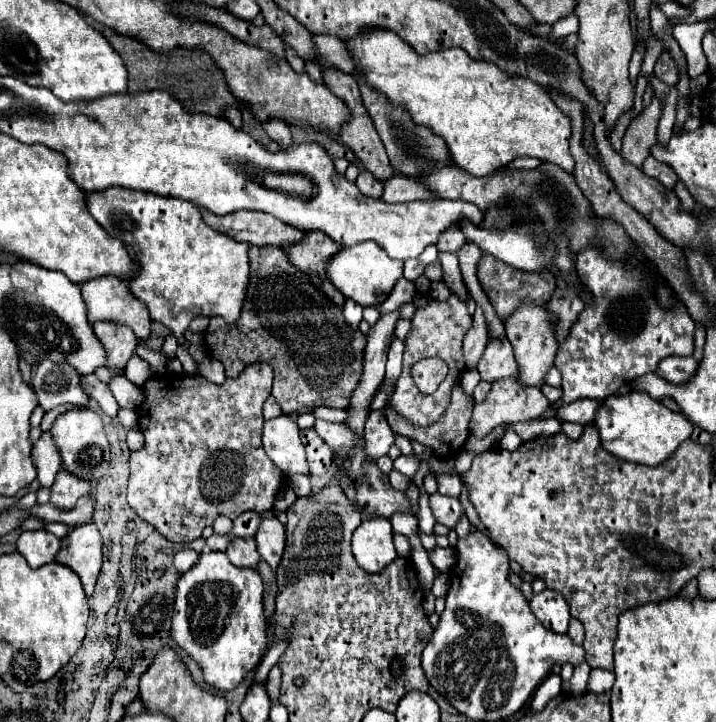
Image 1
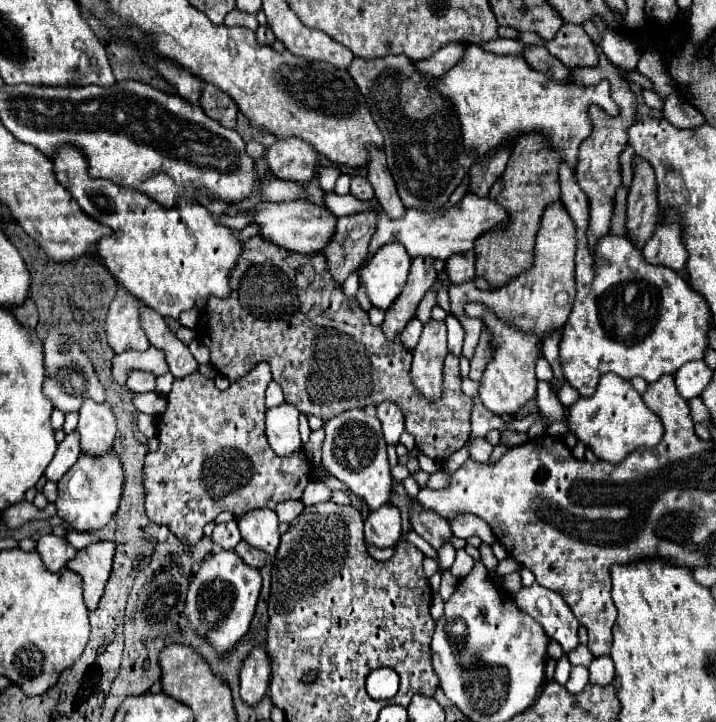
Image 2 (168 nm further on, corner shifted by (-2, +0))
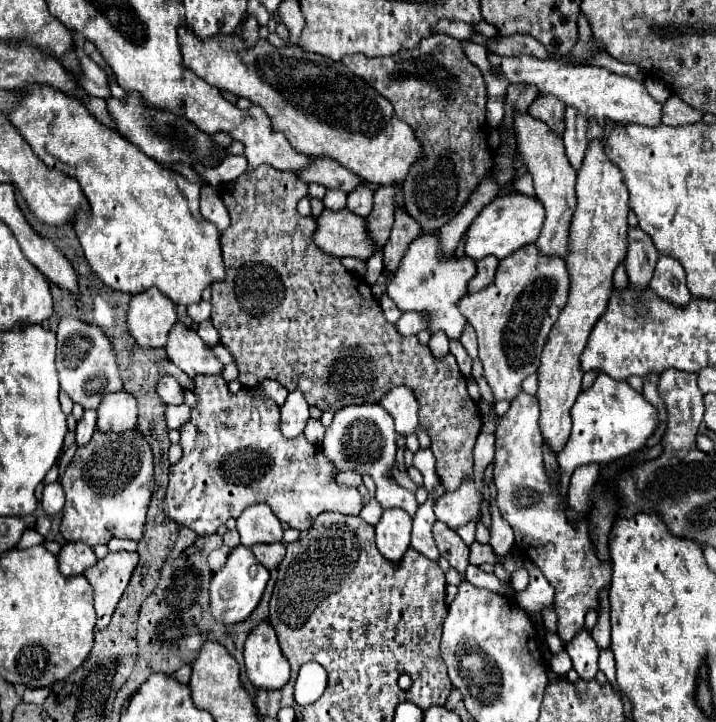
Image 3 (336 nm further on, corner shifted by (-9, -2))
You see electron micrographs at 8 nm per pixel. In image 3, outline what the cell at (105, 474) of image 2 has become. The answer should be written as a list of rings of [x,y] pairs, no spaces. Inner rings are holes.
[[[134,428],[122,434],[116,432],[94,432],[92,440],[78,448],[66,472],[62,474],[60,484],[66,492],[66,504],[62,510],[60,534],[66,542],[84,542],[88,546],[108,544],[110,538],[130,538],[140,540],[146,528],[146,512],[150,506],[152,490],[154,490],[154,456],[144,434]]]

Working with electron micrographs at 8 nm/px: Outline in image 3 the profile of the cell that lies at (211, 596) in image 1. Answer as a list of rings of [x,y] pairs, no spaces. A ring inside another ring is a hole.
[[[236,546],[228,556],[226,566],[214,574],[210,584],[210,608],[214,618],[218,618],[218,622],[224,624],[236,624],[246,620],[252,614],[252,610],[258,606],[268,578],[270,578],[268,570],[254,558],[252,550],[244,546]]]

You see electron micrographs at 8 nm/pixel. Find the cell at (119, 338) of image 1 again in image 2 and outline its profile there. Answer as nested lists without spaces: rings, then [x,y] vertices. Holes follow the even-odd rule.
[[[119,288],[105,318],[107,342],[115,354],[127,350],[147,350],[149,342],[139,324],[137,298],[125,288]]]

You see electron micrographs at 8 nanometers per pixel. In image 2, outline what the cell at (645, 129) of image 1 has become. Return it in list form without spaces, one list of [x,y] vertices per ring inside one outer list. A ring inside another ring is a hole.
[[[633,158],[633,182],[627,196],[629,240],[643,248],[657,220],[657,182],[655,170],[647,160]]]

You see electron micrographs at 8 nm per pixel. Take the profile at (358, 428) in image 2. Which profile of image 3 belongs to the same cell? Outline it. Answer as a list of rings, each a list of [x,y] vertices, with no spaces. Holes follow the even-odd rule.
[[[350,404],[334,412],[334,420],[326,428],[322,450],[330,458],[330,462],[334,462],[334,466],[338,466],[342,472],[356,470],[362,476],[368,472],[376,482],[376,500],[384,508],[402,508],[410,516],[416,514],[418,502],[414,492],[400,488],[386,474],[388,468],[392,468],[396,456],[396,432],[390,414],[380,404],[364,404],[364,406]]]

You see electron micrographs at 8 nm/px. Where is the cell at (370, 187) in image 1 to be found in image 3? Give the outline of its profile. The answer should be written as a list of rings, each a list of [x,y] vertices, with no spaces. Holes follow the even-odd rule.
[[[358,186],[348,194],[348,210],[366,218],[372,212],[372,190],[368,186]]]

